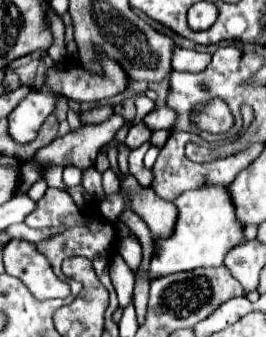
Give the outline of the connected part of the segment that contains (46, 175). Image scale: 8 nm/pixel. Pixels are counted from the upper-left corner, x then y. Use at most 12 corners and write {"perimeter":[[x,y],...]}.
{"perimeter":[[43,165],[43,180],[49,187],[67,189],[61,181],[61,169]]}

